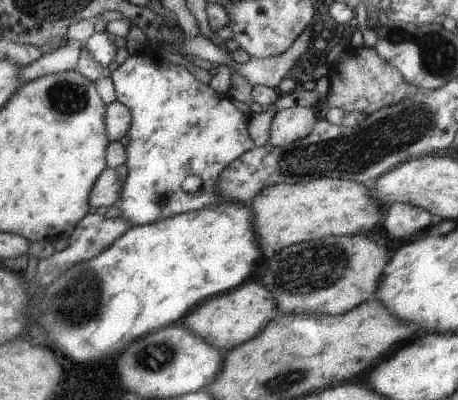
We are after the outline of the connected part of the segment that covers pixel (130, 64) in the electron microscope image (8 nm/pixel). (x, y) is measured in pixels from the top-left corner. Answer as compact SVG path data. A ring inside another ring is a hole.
M130 55L110 77L117 100L131 112L131 127L126 134L130 136L130 144L125 148L125 164L129 173L121 198L113 206L119 208L122 212L120 217L130 221L133 226L228 202L215 189L216 179L227 164L257 147L256 136L252 136L252 115L244 112L244 108L240 108L232 96L216 92L209 84L204 84L204 80L197 80L186 67L168 61L167 66L160 69L159 64L148 56ZM192 175L198 176L202 184L199 190L189 193L182 189L182 182Z

